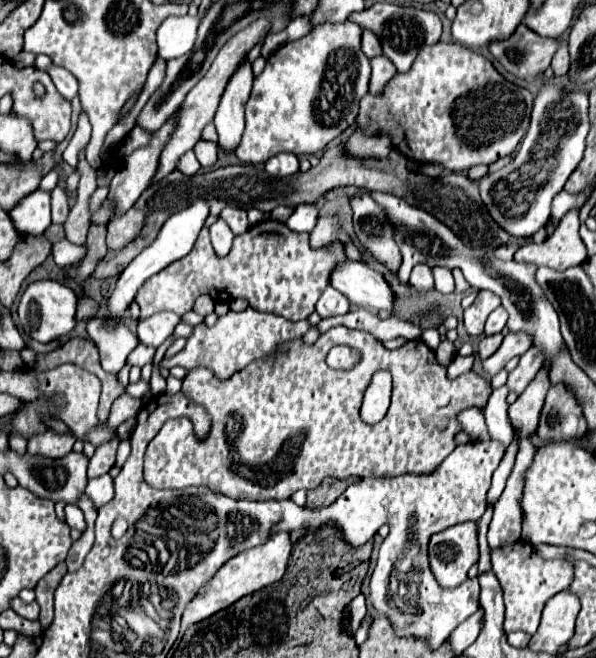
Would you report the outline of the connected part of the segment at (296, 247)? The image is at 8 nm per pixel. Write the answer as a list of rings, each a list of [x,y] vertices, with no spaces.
[[[273,220],[261,222],[261,224],[253,226],[251,230],[247,230],[245,234],[235,236],[231,252],[225,258],[217,258],[213,252],[213,246],[209,242],[209,230],[203,228],[195,242],[195,248],[179,262],[173,262],[159,274],[151,276],[135,294],[135,302],[141,308],[141,316],[147,318],[147,316],[151,316],[155,312],[163,312],[163,310],[171,310],[171,312],[183,316],[185,312],[189,312],[193,308],[195,300],[201,294],[209,294],[215,302],[229,302],[235,298],[245,298],[249,302],[249,306],[253,306],[255,310],[275,312],[291,322],[299,322],[299,320],[309,318],[309,314],[315,312],[315,304],[317,304],[319,296],[329,286],[331,270],[341,262],[345,262],[345,254],[343,254],[343,246],[339,242],[329,244],[327,248],[321,248],[321,250],[311,250],[309,234],[295,234],[285,224],[273,222]]]

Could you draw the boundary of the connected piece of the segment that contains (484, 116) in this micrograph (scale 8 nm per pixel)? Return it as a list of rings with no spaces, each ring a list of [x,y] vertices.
[[[435,44],[425,46],[413,62],[413,68],[405,74],[397,74],[383,94],[367,94],[361,100],[357,122],[365,132],[389,134],[395,150],[419,164],[441,164],[451,172],[469,170],[477,164],[493,164],[495,160],[509,156],[519,146],[529,128],[529,116],[533,108],[533,94],[507,82],[493,64],[481,54],[471,52],[459,44]]]

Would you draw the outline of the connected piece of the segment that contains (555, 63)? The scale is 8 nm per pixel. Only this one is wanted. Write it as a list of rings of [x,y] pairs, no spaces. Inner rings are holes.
[[[561,44],[561,46],[559,46],[559,50],[555,52],[553,60],[551,60],[551,68],[553,68],[555,76],[565,76],[565,74],[569,72],[569,64],[571,64],[571,60],[569,60],[567,44]]]

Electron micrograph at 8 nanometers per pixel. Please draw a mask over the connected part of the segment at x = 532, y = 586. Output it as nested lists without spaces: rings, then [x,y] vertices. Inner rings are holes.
[[[523,540],[491,550],[491,566],[505,598],[505,632],[523,630],[527,634],[535,634],[545,602],[557,592],[569,588],[569,584],[573,582],[571,562],[545,560],[533,550],[529,542]]]

